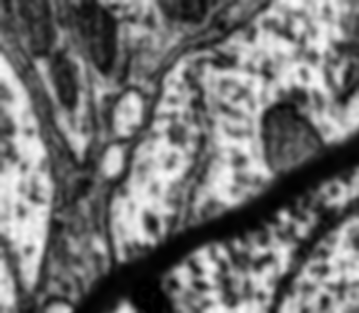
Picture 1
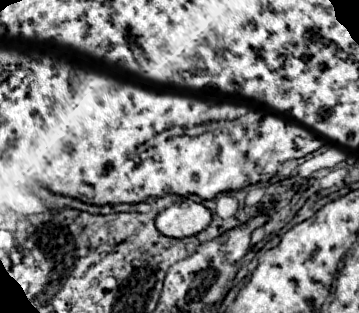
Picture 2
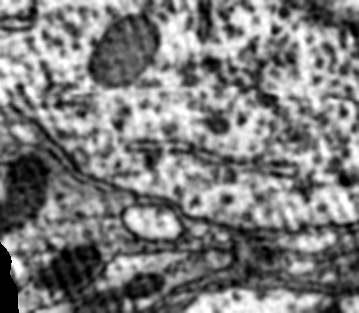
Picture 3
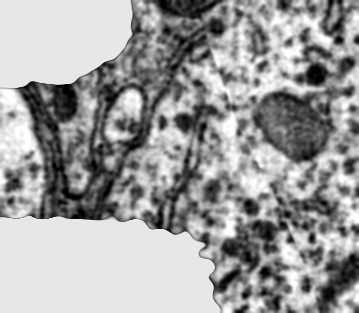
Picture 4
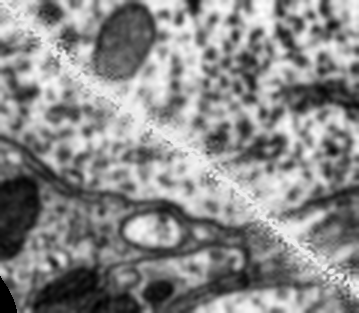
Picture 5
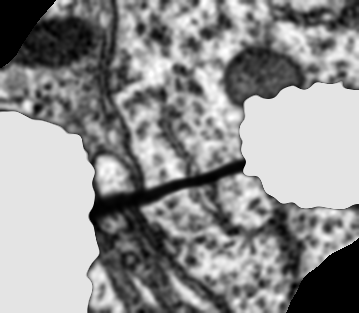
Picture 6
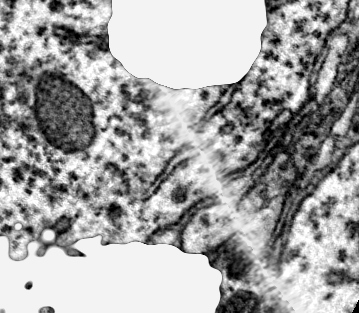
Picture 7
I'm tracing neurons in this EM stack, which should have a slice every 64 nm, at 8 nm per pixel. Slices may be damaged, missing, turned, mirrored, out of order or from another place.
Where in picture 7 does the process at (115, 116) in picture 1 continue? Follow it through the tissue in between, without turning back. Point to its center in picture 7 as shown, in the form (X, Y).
(210, 227)

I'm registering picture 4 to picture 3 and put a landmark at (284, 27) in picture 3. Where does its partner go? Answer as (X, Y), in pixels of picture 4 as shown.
(292, 308)

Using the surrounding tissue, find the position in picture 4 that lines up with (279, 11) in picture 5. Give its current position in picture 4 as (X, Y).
(290, 309)

